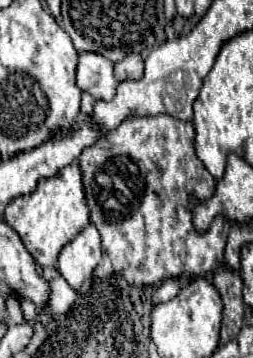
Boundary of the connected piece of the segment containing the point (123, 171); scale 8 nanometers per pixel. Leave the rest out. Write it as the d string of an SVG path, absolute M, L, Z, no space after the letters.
M165 114L129 116L125 124L101 136L97 144L85 148L79 156L79 166L83 170L91 222L101 234L103 250L111 258L113 268L121 272L129 284L147 286L179 276L205 276L209 270L213 270L213 266L223 262L227 242L225 218L217 216L205 234L197 234L193 228L193 216L189 212L191 192L199 200L205 200L215 192L215 178L195 154L195 130L191 122L183 122Z

